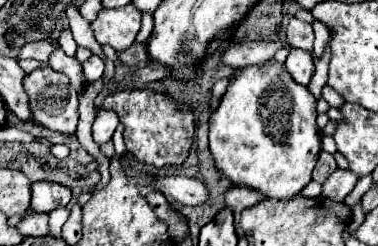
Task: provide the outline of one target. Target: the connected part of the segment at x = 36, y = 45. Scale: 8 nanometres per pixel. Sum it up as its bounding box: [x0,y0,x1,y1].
[19,42,53,64]

